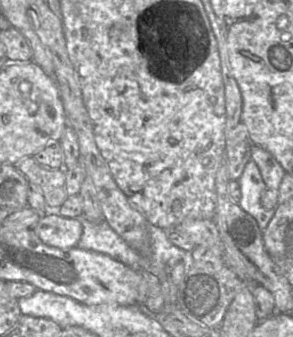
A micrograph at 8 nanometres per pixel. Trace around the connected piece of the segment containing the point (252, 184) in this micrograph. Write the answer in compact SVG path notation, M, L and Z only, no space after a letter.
M250 160L241 175L241 177L238 180L238 183L240 185L241 189L241 199L238 203L239 207L242 208L245 212L250 214L255 220L257 221L260 229L264 231L266 227L266 218L264 215L264 211L268 211L270 209L265 209L262 206L262 195L265 193L266 189L268 189L263 181L263 178L261 176L260 170L257 166L257 164Z

